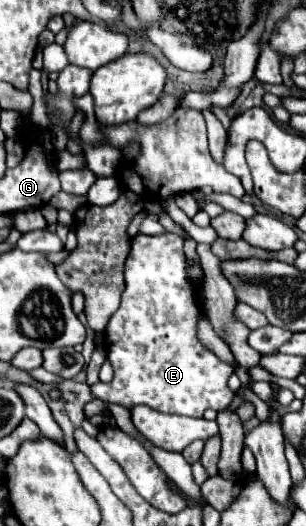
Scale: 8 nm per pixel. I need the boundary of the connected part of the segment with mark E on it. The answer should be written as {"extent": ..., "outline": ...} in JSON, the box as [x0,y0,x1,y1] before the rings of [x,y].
{"extent":[91,234,233,418],"outline":[[[137,234],[135,238],[131,238],[131,250],[129,250],[129,256],[125,260],[125,292],[121,294],[121,310],[115,312],[115,316],[111,316],[109,324],[107,324],[107,330],[105,330],[105,336],[107,336],[107,360],[111,362],[113,370],[115,370],[115,376],[111,382],[107,384],[95,384],[91,386],[91,392],[99,398],[99,400],[105,400],[105,402],[115,402],[115,404],[123,404],[127,408],[135,406],[135,404],[147,404],[149,408],[153,410],[159,410],[159,412],[165,412],[165,414],[179,414],[179,416],[191,416],[191,418],[203,418],[203,412],[207,408],[213,408],[213,410],[223,410],[231,404],[233,400],[233,392],[229,390],[227,386],[227,380],[229,376],[233,374],[233,366],[223,362],[215,352],[211,352],[209,348],[205,348],[199,338],[197,338],[197,326],[201,320],[207,320],[207,314],[197,306],[195,302],[195,284],[187,278],[187,258],[183,254],[183,240],[177,236],[177,234],[159,234],[159,236],[145,236],[145,234]]]}

